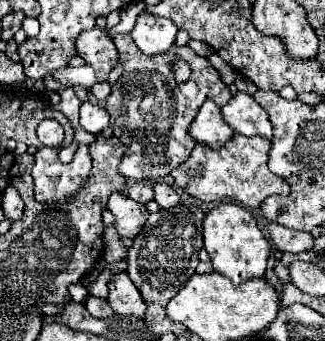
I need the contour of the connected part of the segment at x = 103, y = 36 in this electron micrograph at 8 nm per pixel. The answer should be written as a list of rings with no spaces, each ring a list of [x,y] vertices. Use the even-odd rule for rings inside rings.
[[[93,27],[81,33],[77,37],[77,53],[95,69],[99,81],[105,81],[109,77],[109,71],[119,61],[117,47],[113,45],[113,39],[105,27]]]

